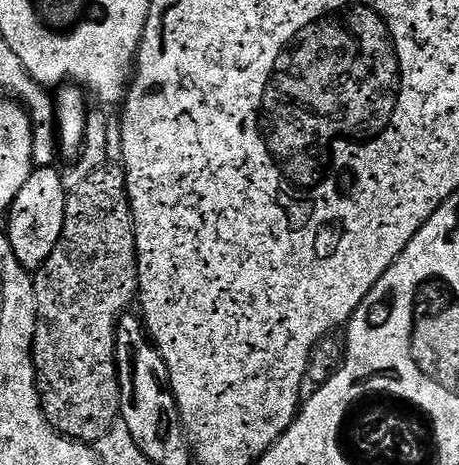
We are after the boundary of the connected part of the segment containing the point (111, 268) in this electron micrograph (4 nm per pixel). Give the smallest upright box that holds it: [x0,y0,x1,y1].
[31,165,139,445]

